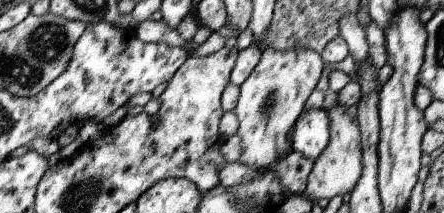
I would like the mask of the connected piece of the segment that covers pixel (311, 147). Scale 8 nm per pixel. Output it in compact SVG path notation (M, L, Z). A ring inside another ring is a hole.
M305 108L292 132L292 148L303 156L316 161L327 148L329 140L329 116L323 108Z

